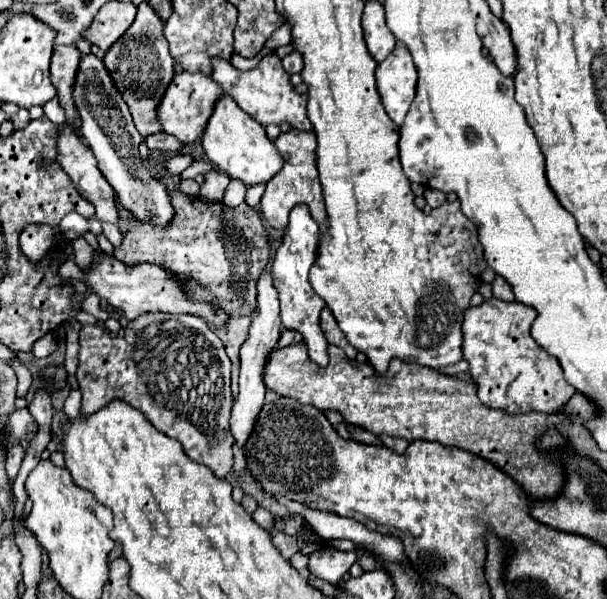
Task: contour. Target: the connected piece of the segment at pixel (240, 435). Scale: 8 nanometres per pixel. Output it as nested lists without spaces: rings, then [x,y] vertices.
[[[264,271],[260,281],[258,281],[258,309],[254,313],[252,325],[250,325],[250,333],[248,339],[244,341],[242,349],[240,349],[240,393],[238,399],[234,401],[232,407],[232,417],[230,417],[230,433],[234,437],[234,443],[244,449],[246,441],[250,439],[252,431],[254,431],[254,423],[258,419],[258,413],[264,405],[264,393],[266,393],[266,385],[264,385],[264,367],[266,361],[270,357],[270,353],[276,349],[278,337],[282,333],[282,323],[278,321],[278,291],[274,289],[274,285],[270,285],[270,271]]]

